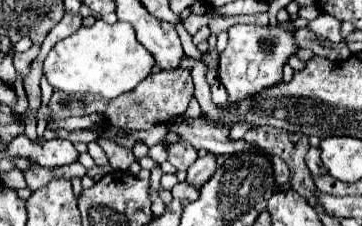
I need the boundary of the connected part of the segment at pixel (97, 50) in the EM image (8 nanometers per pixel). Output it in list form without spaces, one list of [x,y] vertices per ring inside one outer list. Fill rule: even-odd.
[[[98,19],[92,27],[80,27],[70,37],[66,37],[54,45],[54,49],[50,51],[50,55],[44,61],[44,77],[48,79],[48,83],[52,87],[64,91],[66,95],[96,93],[106,99],[114,99],[126,91],[132,91],[132,87],[136,87],[136,83],[146,79],[152,73],[154,63],[156,61],[154,61],[152,53],[142,43],[138,43],[134,27],[130,23],[118,21],[116,25],[108,25],[102,19]]]

